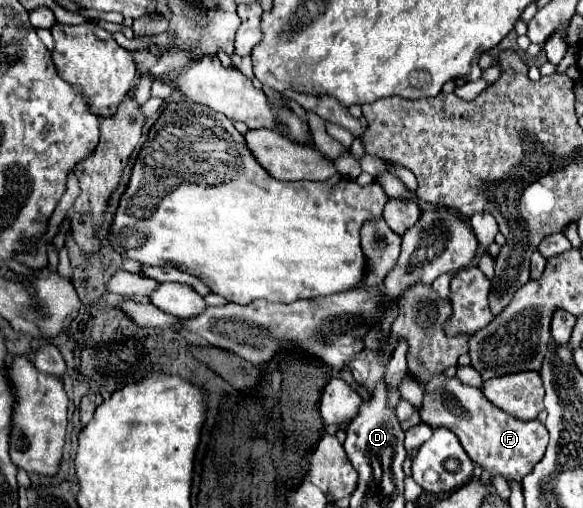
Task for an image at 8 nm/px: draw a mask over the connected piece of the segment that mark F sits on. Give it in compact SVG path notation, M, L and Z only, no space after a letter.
M443 373L433 375L431 381L423 383L421 387L425 391L423 409L419 411L421 421L429 423L431 427L451 429L459 437L471 461L489 473L489 479L485 481L487 485L491 485L489 481L495 475L503 475L507 483L521 483L521 479L543 459L549 435L539 419L531 419L527 423L521 419L511 419L511 415L505 415L505 411L491 405L481 389L463 385L457 377L447 379Z

